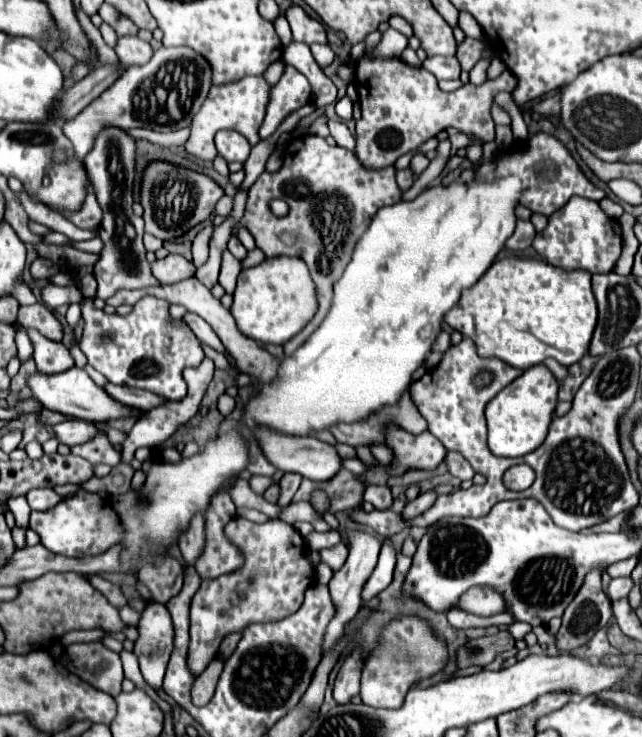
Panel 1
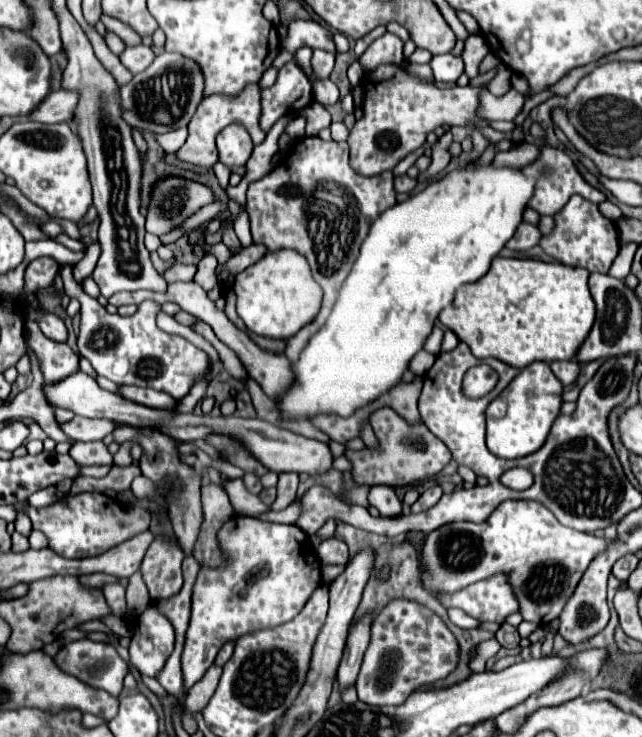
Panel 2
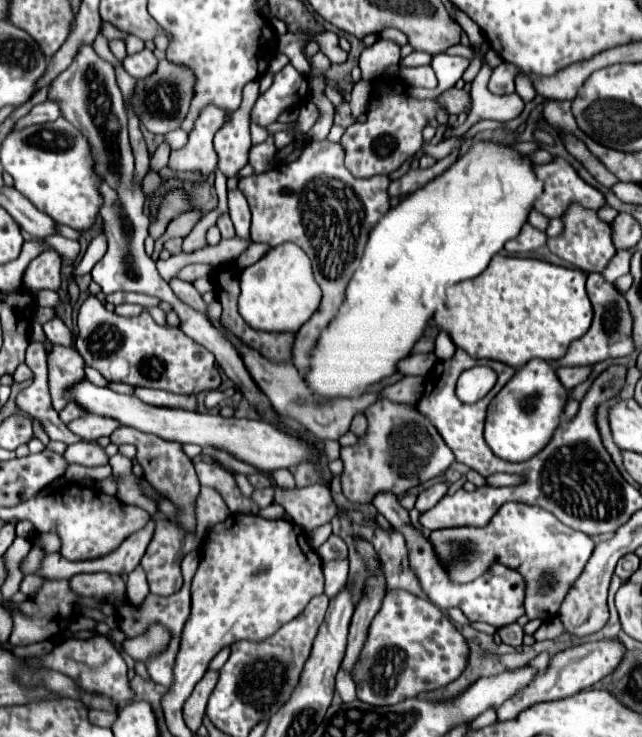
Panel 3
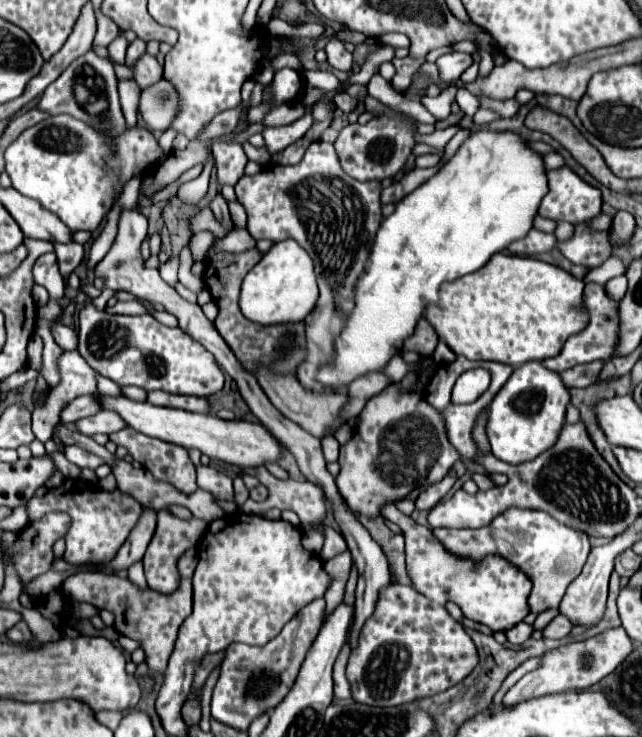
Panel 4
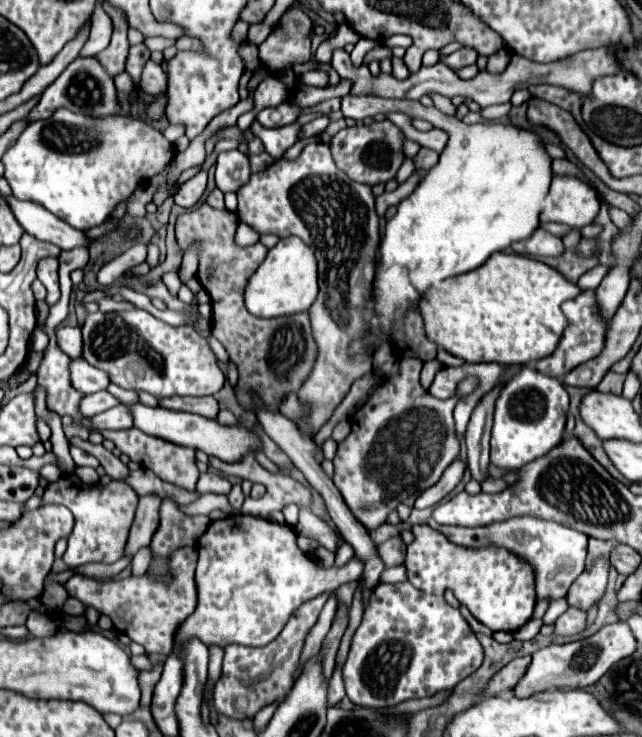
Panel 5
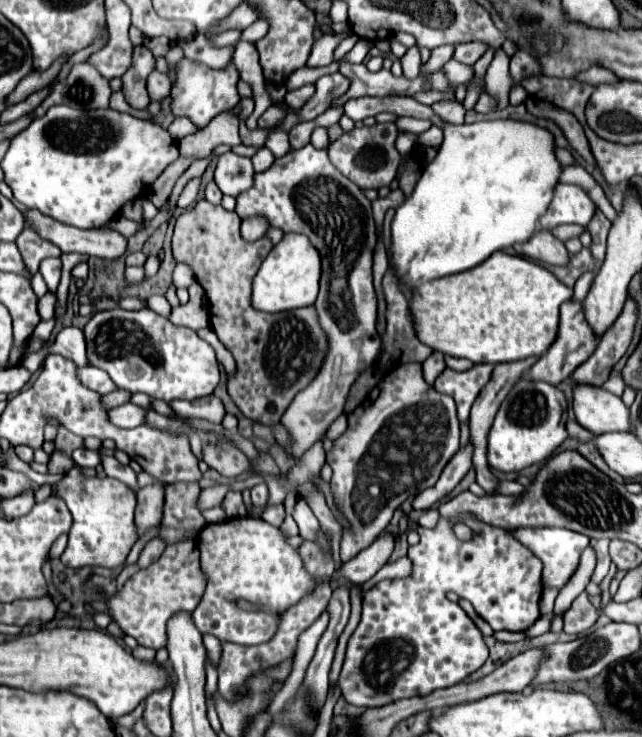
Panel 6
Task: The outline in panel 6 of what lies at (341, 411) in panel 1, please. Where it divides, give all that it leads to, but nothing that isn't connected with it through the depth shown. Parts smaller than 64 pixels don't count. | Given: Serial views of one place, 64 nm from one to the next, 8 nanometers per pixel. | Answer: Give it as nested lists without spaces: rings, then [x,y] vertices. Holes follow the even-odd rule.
[[[380,98],[380,112],[394,112],[398,116],[430,118],[444,130],[444,139],[436,158],[424,168],[414,192],[396,210],[392,222],[392,264],[398,280],[406,286],[420,280],[434,280],[450,274],[458,274],[482,264],[492,252],[530,240],[536,232],[538,218],[546,212],[554,184],[560,178],[562,164],[556,160],[554,136],[536,124],[520,120],[482,120],[474,124],[446,124],[430,106],[416,102],[414,98]]]

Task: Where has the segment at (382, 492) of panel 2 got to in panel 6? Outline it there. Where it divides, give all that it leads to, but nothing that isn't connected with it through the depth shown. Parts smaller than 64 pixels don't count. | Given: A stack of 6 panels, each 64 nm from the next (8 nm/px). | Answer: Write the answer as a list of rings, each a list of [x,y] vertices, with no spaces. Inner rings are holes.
[[[456,516],[456,520],[440,518],[438,524],[428,530],[418,526],[420,542],[410,546],[408,558],[414,562],[412,578],[418,586],[434,592],[456,592],[474,604],[476,612],[494,628],[524,632],[540,618],[540,596],[542,596],[542,564],[524,548],[508,530],[484,524],[476,516]],[[464,522],[472,530],[472,540],[458,540],[454,524]]]

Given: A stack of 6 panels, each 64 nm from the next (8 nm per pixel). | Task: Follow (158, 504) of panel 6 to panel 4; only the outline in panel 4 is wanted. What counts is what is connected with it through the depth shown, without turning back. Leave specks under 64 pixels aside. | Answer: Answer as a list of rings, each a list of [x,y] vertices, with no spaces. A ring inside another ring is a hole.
[[[142,508],[142,516],[140,516],[136,528],[132,528],[124,546],[120,548],[116,558],[112,562],[108,562],[108,566],[112,566],[120,572],[128,566],[132,566],[136,560],[140,560],[154,536],[154,530],[156,530],[156,512],[152,508]]]

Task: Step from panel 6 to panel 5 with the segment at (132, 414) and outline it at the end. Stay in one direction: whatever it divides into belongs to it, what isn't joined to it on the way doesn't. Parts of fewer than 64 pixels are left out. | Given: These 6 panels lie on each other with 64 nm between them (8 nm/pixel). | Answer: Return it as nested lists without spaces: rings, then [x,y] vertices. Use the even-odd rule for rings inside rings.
[[[118,404],[102,414],[96,414],[92,418],[92,426],[96,428],[108,428],[108,430],[126,430],[132,428],[132,416],[128,416],[128,408],[124,404]]]

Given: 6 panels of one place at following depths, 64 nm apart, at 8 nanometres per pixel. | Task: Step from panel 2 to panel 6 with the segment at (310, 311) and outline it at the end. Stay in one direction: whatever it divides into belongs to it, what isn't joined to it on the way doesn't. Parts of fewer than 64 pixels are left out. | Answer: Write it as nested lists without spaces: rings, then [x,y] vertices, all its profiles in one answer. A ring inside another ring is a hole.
[[[296,232],[284,234],[284,238],[272,248],[272,252],[262,262],[252,290],[252,306],[262,312],[284,312],[292,308],[310,306],[316,302],[320,288],[320,252],[312,248],[312,242],[306,236]]]

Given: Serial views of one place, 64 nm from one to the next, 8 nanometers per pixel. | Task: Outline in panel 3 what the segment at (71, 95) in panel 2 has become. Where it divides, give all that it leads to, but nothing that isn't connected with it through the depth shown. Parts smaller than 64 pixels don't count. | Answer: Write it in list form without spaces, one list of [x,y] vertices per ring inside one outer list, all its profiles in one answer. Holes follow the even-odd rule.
[[[42,102],[38,106],[34,106],[24,118],[20,118],[12,130],[20,130],[20,128],[26,128],[26,126],[32,126],[32,124],[40,124],[40,122],[52,122],[60,118],[60,112],[58,112],[58,104],[56,102]]]

